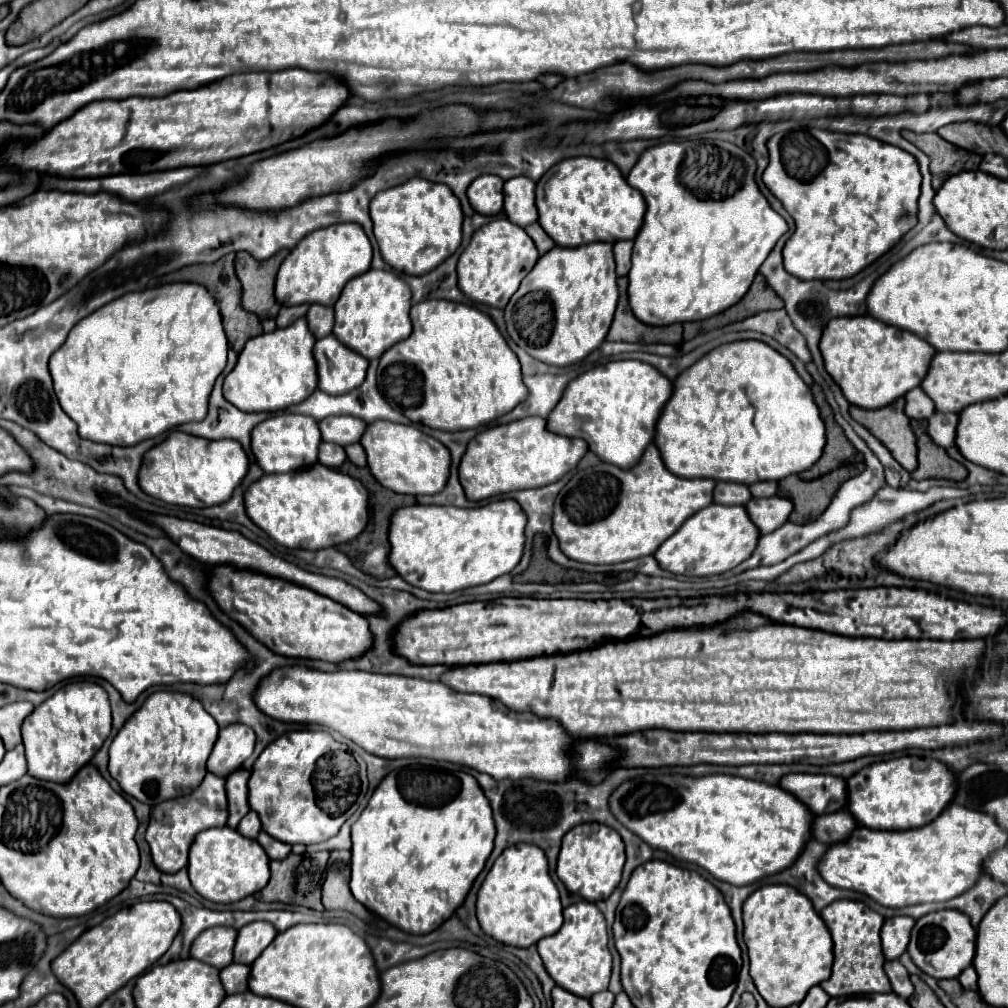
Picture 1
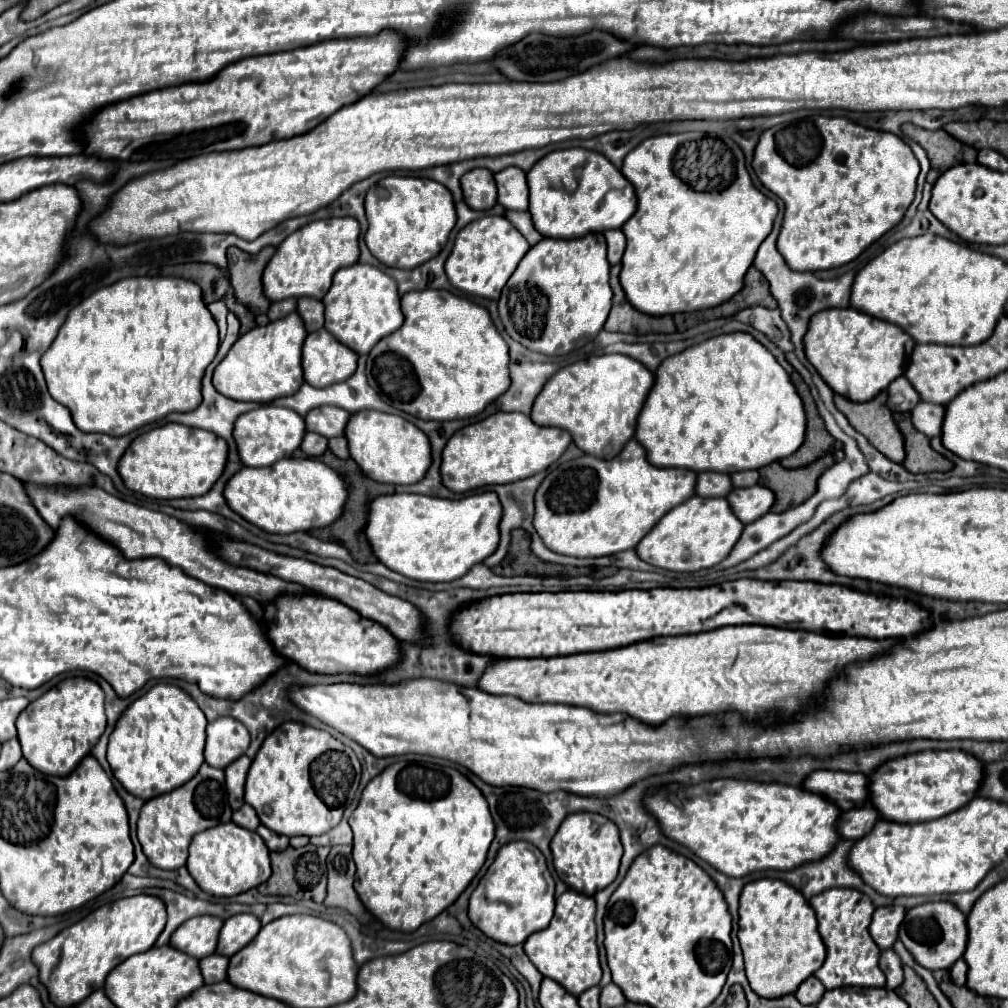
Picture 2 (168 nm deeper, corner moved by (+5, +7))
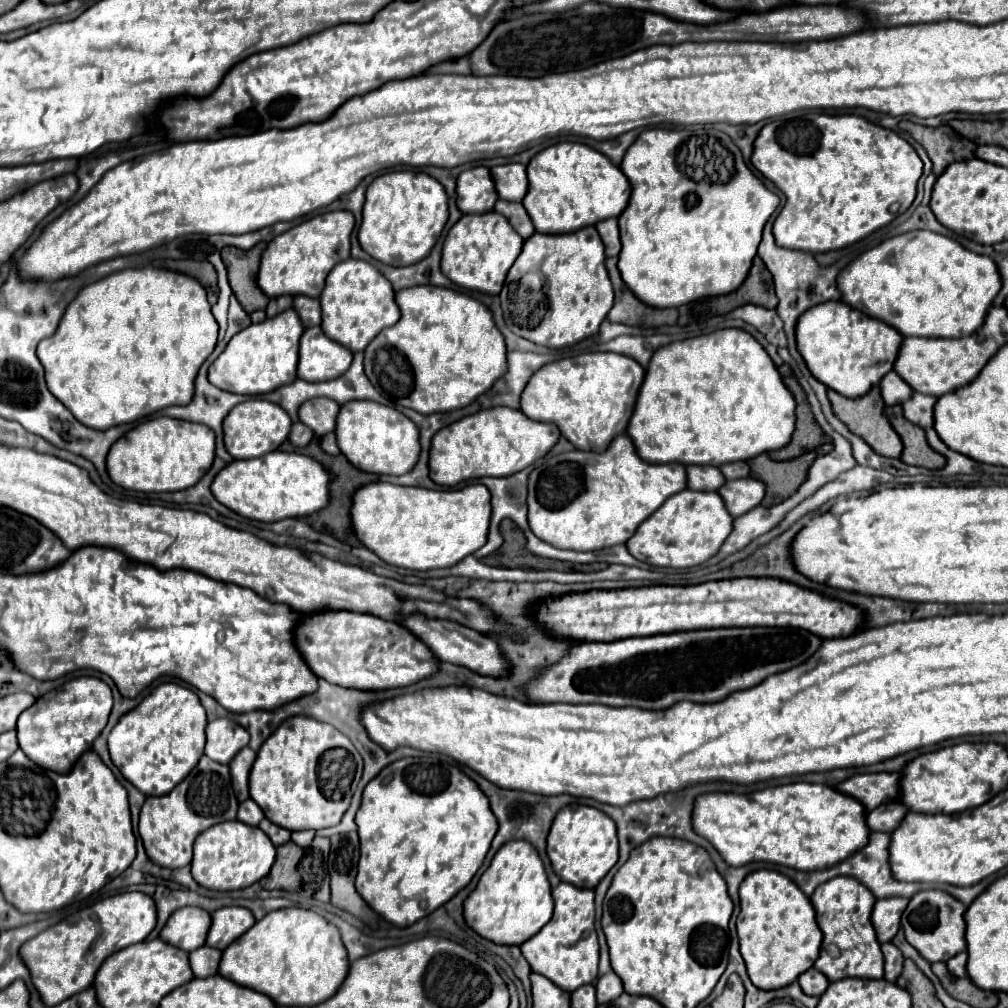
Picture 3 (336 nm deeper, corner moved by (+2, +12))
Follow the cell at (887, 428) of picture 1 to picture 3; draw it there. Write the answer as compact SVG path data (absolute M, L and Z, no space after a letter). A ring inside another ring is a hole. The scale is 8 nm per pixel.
M872 387L866 395L858 397L858 399L848 399L848 397L842 397L840 393L828 389L828 399L832 403L832 411L834 415L858 437L862 437L878 455L898 455L902 453L902 441L898 437L898 433L890 427L886 415L884 415L884 401L880 397L880 391L878 387Z

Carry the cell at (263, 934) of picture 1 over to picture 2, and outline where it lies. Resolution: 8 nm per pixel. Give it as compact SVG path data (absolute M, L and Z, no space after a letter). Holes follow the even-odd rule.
M237 914L229 920L225 920L225 924L221 928L221 934L219 934L217 954L223 954L223 956L231 958L241 948L245 948L257 936L259 930L261 930L261 922L253 914Z

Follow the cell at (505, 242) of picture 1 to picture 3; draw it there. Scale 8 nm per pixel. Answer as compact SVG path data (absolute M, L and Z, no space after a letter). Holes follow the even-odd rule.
M496 211L482 215L462 215L448 231L442 247L442 273L462 289L498 295L508 269L520 255L524 239Z

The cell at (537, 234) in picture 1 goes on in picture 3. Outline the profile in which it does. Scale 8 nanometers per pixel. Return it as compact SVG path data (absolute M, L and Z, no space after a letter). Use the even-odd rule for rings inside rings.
M500 199L500 201L496 201L494 211L498 211L500 215L504 215L508 219L508 223L516 229L516 233L522 239L528 239L536 231L522 203L512 203L512 201L502 201Z

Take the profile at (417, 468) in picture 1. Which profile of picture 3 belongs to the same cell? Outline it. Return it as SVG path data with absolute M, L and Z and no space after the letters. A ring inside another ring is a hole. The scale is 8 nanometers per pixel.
M348 401L336 417L336 441L346 459L360 471L376 475L404 475L420 455L418 427L394 407L376 401Z

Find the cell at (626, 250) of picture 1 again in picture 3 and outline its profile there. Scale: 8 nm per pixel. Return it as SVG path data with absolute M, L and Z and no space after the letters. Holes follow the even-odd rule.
M604 219L594 225L600 233L600 239L606 247L606 257L616 257L620 253L620 233L616 219Z

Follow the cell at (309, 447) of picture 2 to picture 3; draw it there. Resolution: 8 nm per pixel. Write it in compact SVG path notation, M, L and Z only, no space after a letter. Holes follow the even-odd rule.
M300 421L292 425L292 431L290 431L288 440L295 446L306 446L310 439L312 439L314 433L308 427L304 427Z

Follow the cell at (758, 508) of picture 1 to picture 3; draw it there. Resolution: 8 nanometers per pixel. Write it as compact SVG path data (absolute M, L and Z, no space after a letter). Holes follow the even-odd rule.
M754 477L726 481L718 489L718 495L724 499L728 513L732 517L740 517L740 515L748 513L752 507L760 505L760 501L764 497L764 483L760 483Z

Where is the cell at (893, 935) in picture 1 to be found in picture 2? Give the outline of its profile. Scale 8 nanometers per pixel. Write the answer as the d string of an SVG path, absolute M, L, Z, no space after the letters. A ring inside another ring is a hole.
M885 906L885 908L875 910L869 930L871 930L871 936L873 936L875 944L881 950L887 950L895 944L903 918L905 918L905 908L903 906Z

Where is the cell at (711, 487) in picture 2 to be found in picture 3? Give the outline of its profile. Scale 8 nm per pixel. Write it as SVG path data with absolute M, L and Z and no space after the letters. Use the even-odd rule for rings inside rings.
M688 465L686 467L686 481L688 489L692 491L716 491L724 485L724 475L718 467L712 465Z

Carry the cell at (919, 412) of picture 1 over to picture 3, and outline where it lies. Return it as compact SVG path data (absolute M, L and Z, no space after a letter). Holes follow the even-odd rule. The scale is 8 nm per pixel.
M890 371L880 381L880 393L886 405L900 405L912 395L912 389L910 385L906 385L906 381L898 373Z

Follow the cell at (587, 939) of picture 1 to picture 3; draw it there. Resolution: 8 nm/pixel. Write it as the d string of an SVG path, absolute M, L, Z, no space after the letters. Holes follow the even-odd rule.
M560 883L552 889L552 897L556 903L554 917L532 939L522 943L520 949L522 949L522 955L526 957L528 965L532 967L532 971L548 977L562 991L572 993L574 989L578 989L586 983L592 983L598 977L598 937L596 937L596 929L594 929L594 891L580 889L570 883Z

